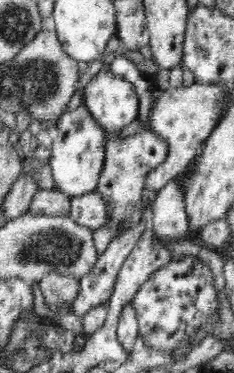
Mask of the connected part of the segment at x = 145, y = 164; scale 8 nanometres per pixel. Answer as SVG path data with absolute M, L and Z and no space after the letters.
M139 129L136 134L123 140L118 140L114 134L109 134L107 161L101 174L98 189L113 201L115 220L117 224L125 219L123 227L136 221L141 214L137 209L137 200L141 199L146 177L159 166L169 161L170 143L167 138L157 132Z

